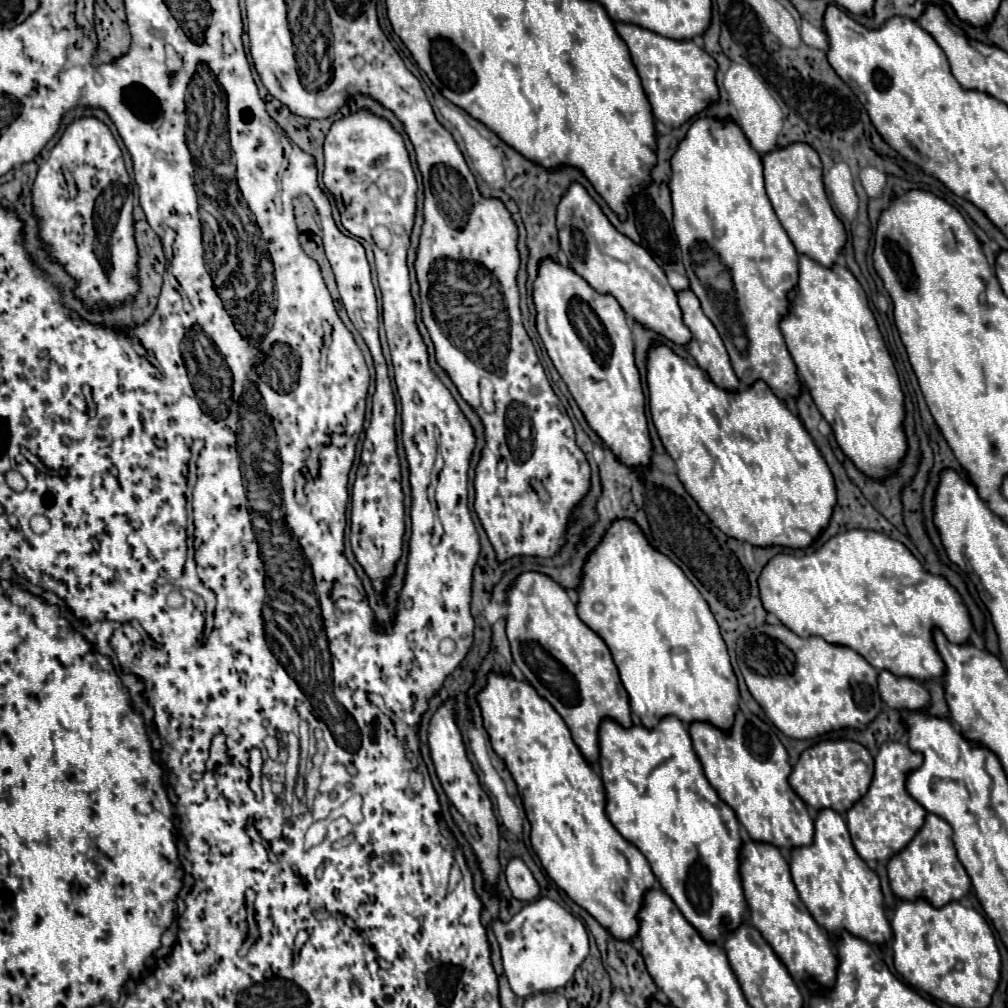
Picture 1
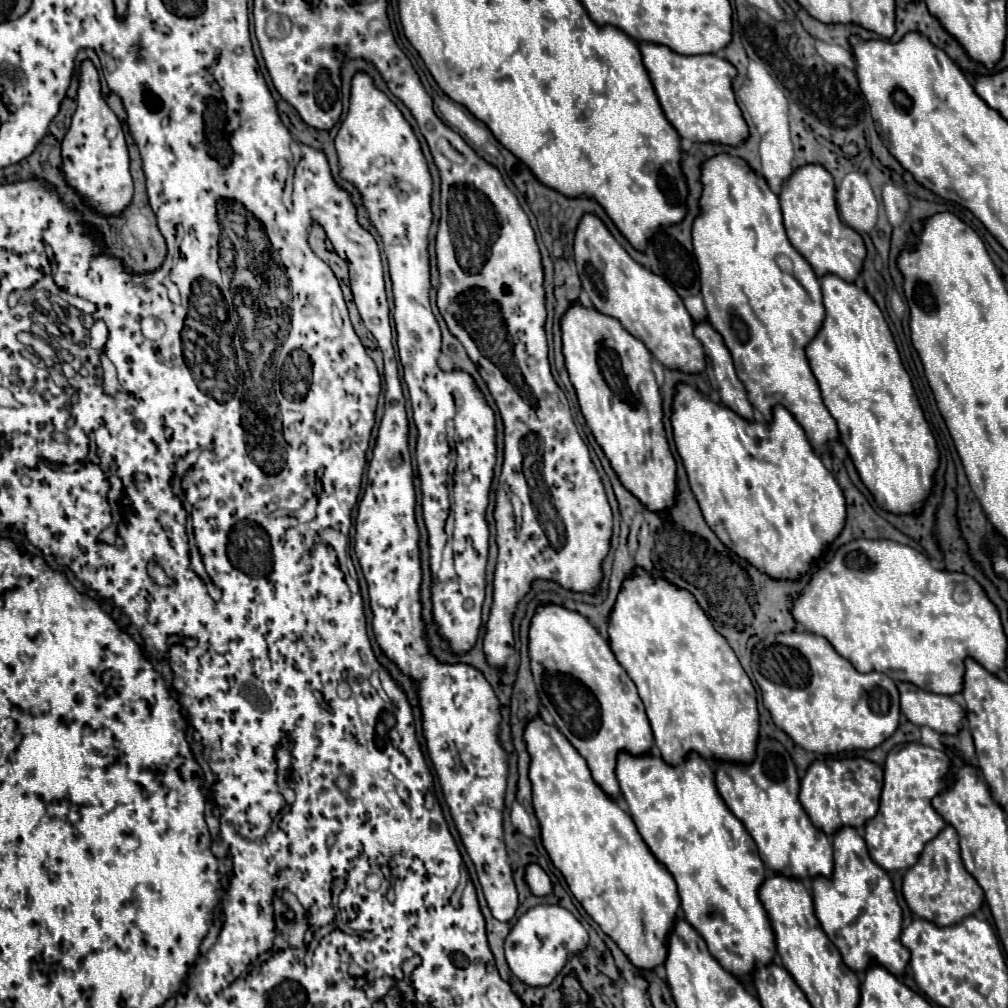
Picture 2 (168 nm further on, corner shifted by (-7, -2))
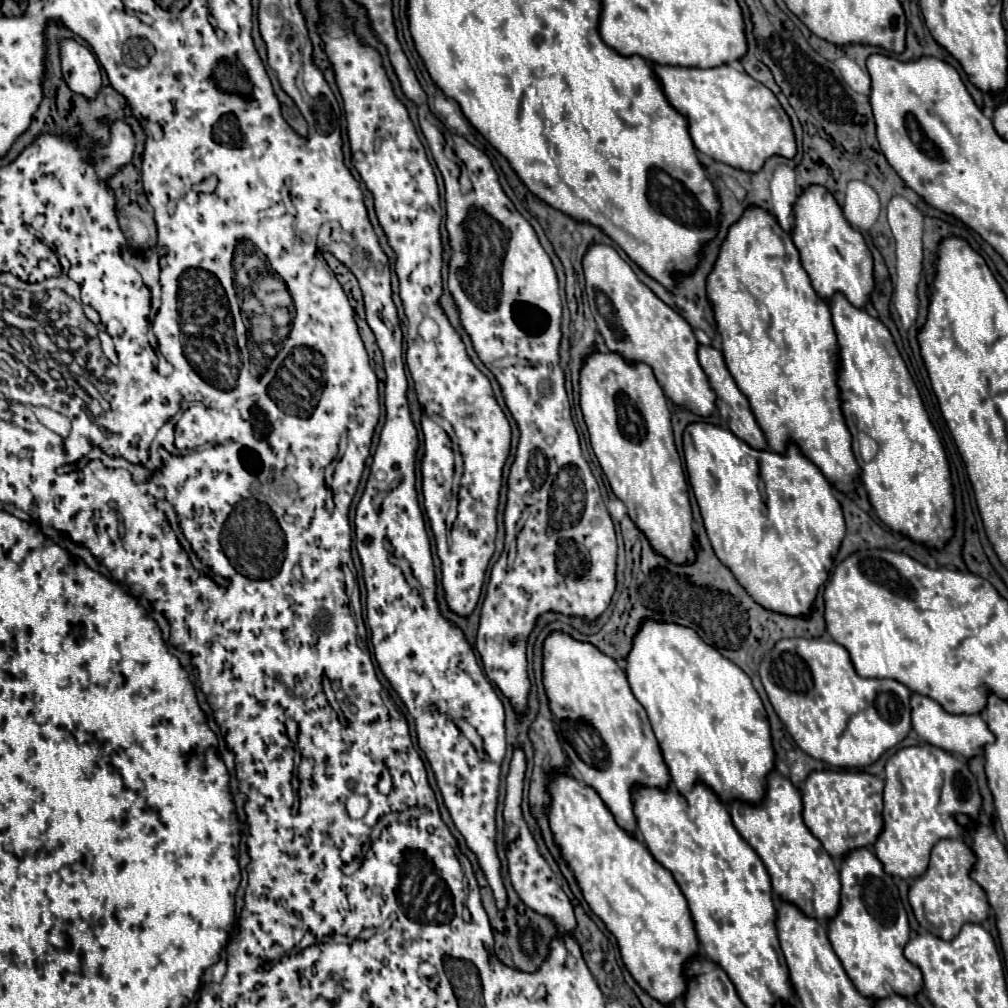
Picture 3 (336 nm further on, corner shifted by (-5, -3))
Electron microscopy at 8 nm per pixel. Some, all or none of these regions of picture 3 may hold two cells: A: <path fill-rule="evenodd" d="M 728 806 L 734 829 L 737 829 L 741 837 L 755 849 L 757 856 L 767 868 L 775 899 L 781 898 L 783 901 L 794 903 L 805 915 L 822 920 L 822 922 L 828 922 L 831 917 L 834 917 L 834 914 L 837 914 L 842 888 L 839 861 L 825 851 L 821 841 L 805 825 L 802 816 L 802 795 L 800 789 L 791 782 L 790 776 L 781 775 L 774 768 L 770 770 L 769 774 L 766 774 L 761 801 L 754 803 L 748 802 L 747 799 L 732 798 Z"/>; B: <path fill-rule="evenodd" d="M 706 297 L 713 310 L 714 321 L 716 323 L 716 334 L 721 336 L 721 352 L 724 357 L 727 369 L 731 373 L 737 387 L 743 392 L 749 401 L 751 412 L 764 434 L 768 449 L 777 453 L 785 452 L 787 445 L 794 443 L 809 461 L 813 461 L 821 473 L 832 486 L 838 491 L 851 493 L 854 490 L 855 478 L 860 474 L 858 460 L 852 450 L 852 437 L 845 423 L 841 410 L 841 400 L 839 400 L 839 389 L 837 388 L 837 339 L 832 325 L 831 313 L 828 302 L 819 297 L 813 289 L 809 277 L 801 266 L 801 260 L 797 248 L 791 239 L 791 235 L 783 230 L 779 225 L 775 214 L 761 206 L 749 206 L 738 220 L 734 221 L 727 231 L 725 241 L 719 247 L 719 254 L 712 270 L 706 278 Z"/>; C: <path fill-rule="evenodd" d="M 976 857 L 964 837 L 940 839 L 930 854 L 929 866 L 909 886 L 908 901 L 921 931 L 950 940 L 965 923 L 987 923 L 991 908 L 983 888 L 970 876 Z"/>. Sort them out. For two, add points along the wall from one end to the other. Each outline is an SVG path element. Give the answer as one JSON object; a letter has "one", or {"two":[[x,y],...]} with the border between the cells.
{"A":"one","B":"one","C":"one"}

